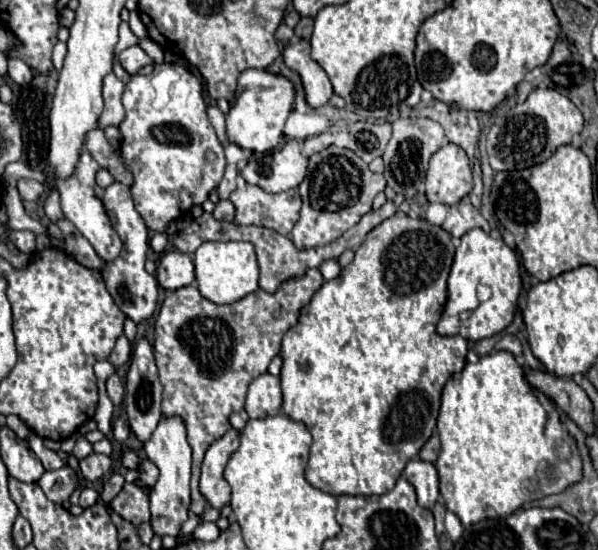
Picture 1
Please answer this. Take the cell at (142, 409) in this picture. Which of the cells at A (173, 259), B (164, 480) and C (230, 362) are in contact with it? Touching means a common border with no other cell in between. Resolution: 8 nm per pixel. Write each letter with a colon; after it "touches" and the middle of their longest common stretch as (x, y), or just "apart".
A: apart
B: touches (153, 430)
C: touches (159, 379)

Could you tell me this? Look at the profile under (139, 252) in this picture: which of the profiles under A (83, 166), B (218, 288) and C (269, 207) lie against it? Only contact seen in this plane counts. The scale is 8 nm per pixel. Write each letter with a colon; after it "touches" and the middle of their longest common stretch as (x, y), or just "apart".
A: touches (115, 229)
B: apart
C: apart

